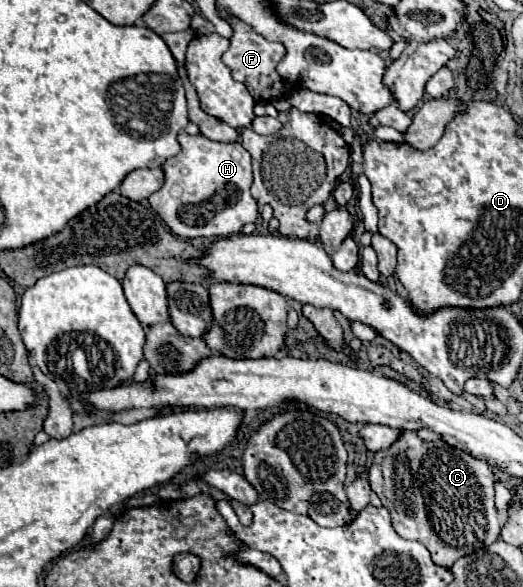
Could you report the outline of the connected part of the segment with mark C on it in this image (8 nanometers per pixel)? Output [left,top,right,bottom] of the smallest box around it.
[369,431,501,567]

